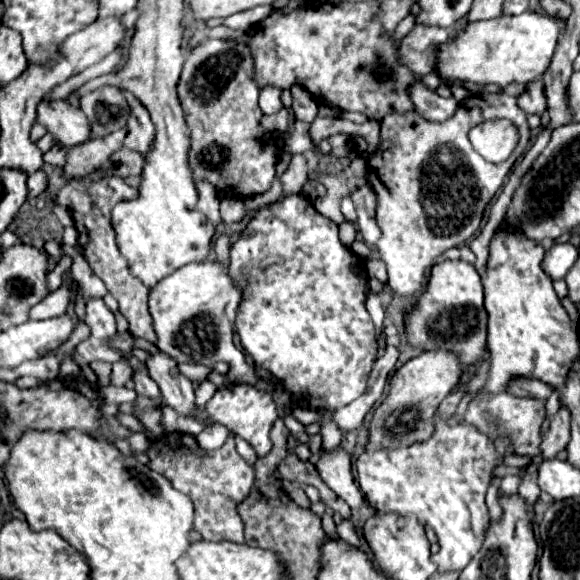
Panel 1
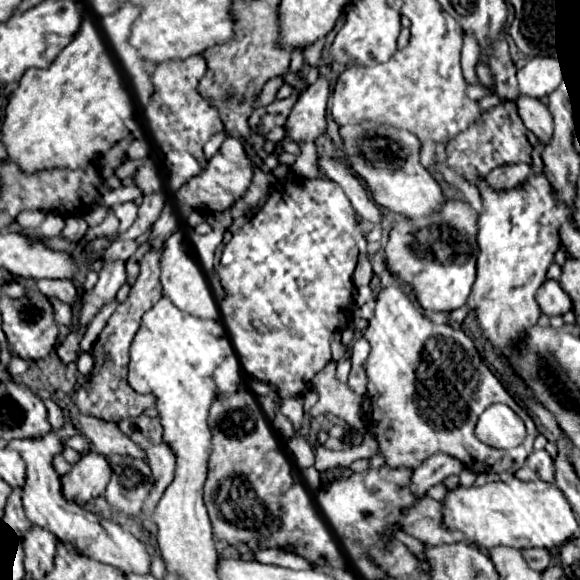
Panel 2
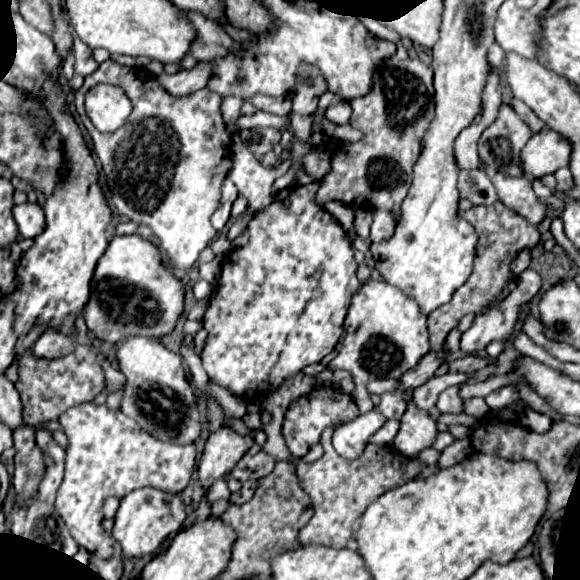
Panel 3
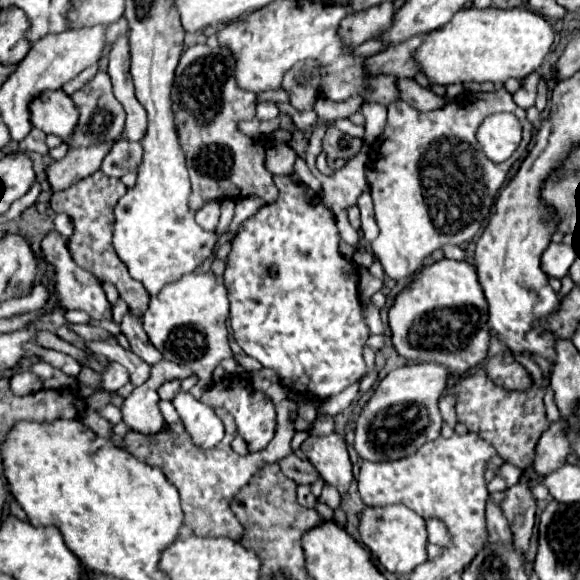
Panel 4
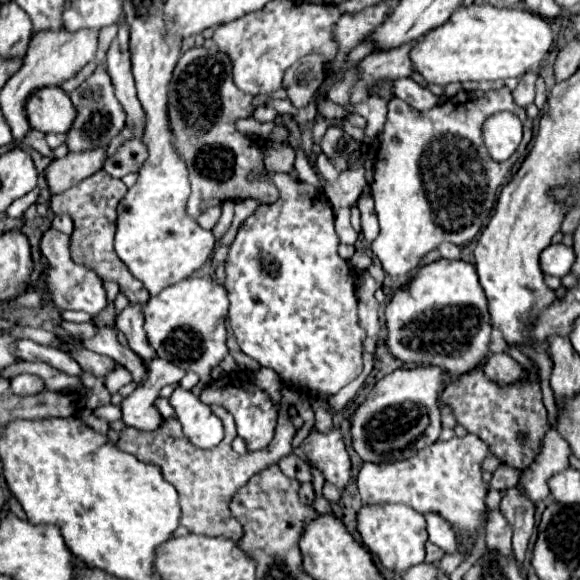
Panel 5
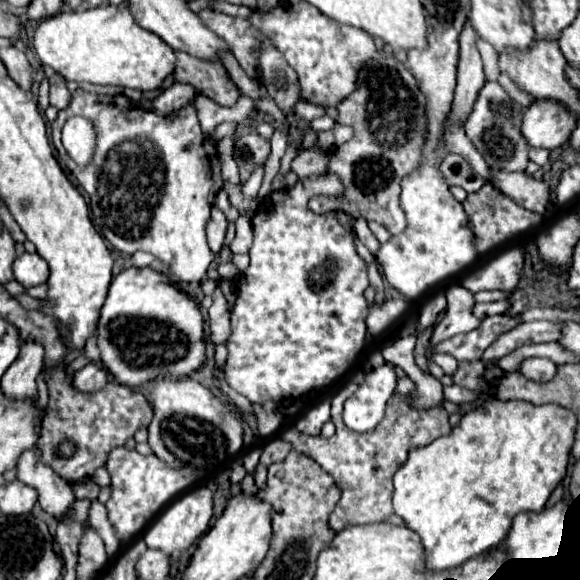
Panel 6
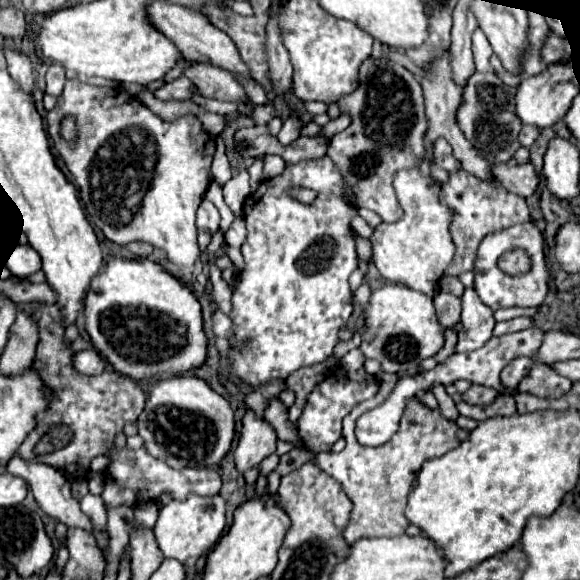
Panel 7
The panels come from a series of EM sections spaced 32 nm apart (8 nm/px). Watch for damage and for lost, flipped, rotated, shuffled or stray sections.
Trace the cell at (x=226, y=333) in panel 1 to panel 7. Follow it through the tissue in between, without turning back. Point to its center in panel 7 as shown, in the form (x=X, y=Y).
(x=401, y=325)

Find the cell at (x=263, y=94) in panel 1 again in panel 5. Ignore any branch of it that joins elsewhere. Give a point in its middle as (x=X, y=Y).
(x=263, y=114)

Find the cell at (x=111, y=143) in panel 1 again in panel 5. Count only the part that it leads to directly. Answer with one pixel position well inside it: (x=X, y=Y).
(x=61, y=175)

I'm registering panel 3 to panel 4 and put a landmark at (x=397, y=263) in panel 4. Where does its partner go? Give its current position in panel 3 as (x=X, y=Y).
(x=187, y=247)

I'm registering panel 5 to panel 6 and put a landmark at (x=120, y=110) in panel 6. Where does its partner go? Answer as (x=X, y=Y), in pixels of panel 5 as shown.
(x=463, y=105)

